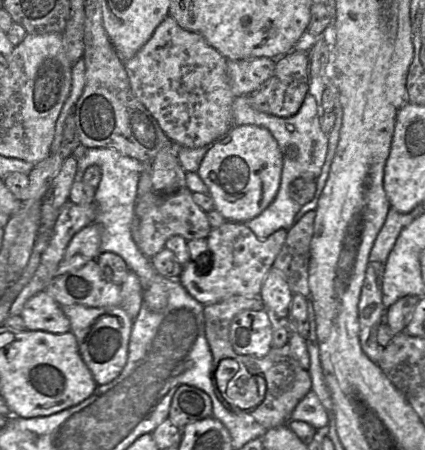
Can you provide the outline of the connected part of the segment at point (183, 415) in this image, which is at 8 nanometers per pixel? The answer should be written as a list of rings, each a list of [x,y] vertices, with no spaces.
[[[181,385],[173,395],[168,418],[178,428],[213,416],[212,401],[202,390]]]

